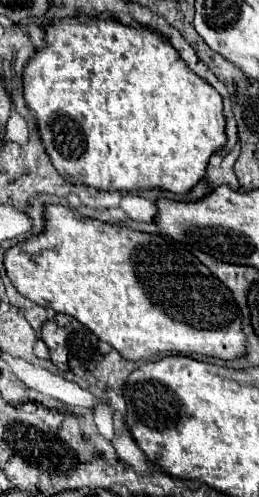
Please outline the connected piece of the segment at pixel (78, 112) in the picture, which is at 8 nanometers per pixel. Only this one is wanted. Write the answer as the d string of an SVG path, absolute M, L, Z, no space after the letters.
M68 17L68 19L54 19L52 25L44 27L46 31L46 47L36 51L32 61L24 71L24 99L28 107L36 113L38 129L42 135L42 143L46 145L46 153L52 159L56 171L66 181L80 181L82 185L96 187L100 191L134 191L134 189L164 189L170 193L186 195L204 175L212 153L220 151L226 145L226 119L222 113L222 97L220 93L210 87L202 77L198 77L190 67L182 61L182 57L172 51L168 39L160 37L160 33L152 33L150 29L136 29L112 19L98 19L98 17Z

